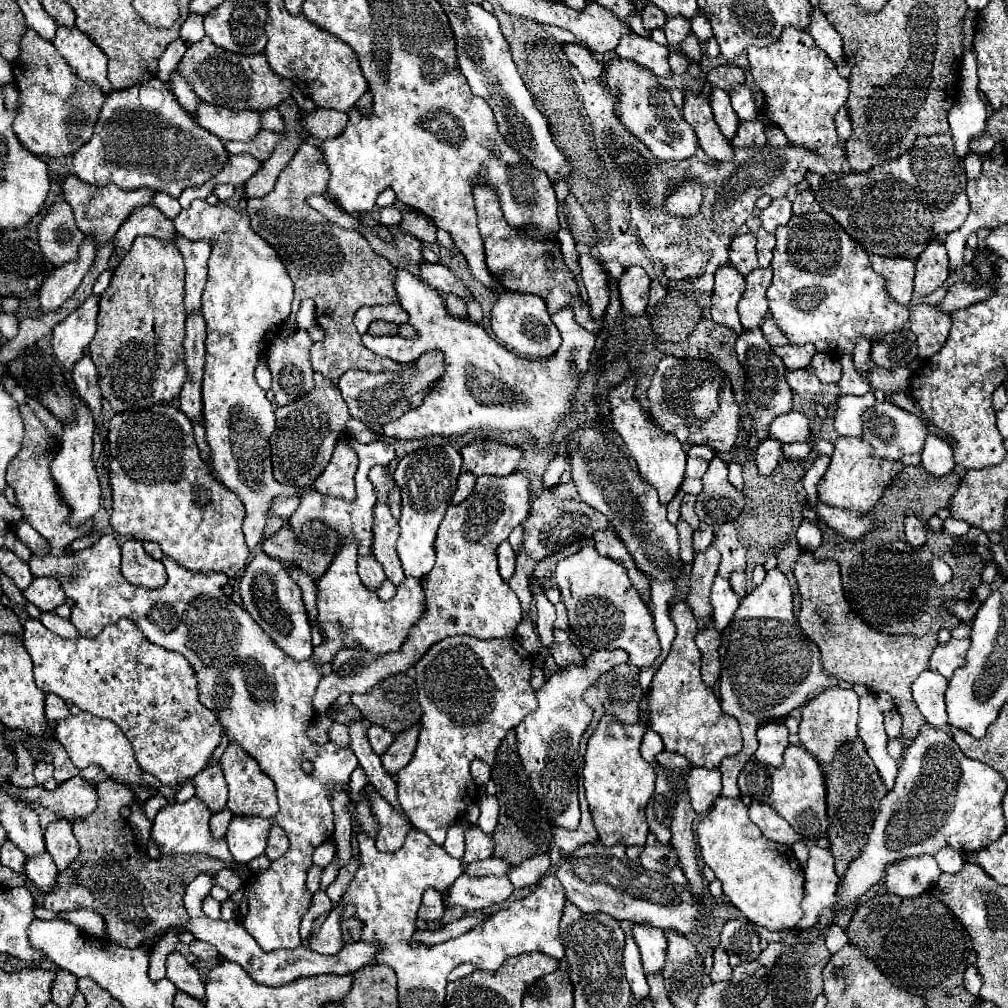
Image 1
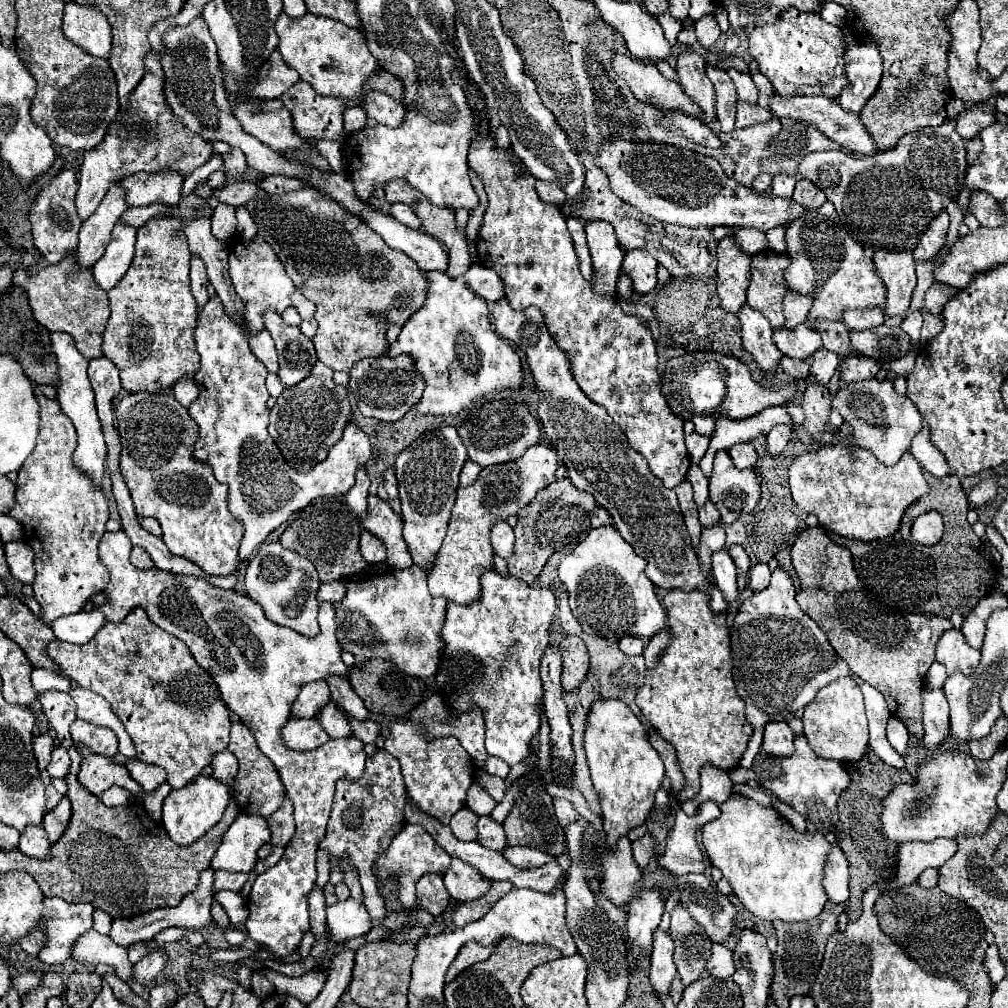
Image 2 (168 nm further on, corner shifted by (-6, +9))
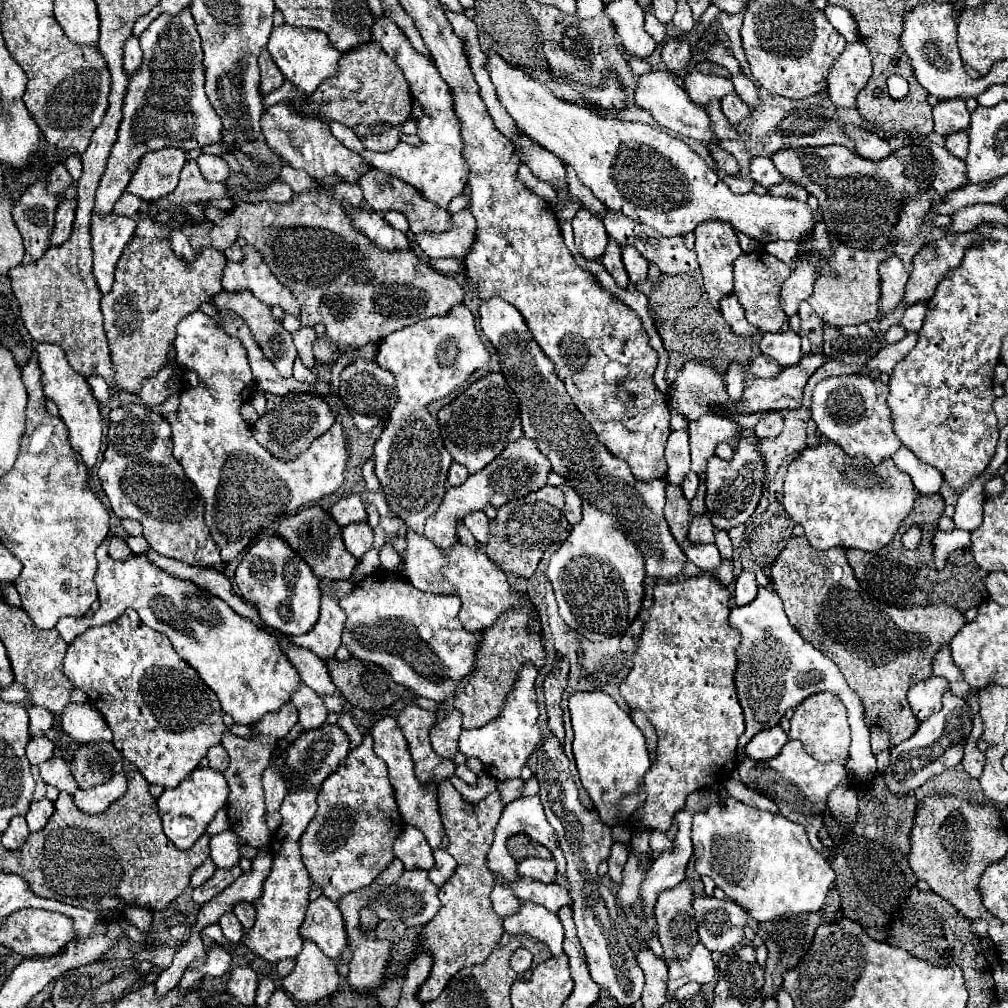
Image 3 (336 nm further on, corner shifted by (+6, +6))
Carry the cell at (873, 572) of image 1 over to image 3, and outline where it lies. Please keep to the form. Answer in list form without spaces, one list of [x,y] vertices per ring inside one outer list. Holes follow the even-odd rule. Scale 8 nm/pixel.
[[[919,494],[913,510],[905,518],[905,522],[901,522],[901,530],[897,530],[897,538],[893,538],[893,542],[889,542],[889,546],[881,548],[877,554],[869,554],[863,550],[845,550],[849,566],[853,568],[853,574],[859,582],[859,586],[867,594],[871,594],[873,598],[877,598],[879,602],[889,604],[889,606],[947,604],[947,606],[953,606],[963,612],[967,608],[975,608],[975,606],[983,604],[987,600],[987,588],[985,588],[987,572],[981,570],[973,562],[973,556],[969,554],[969,550],[955,550],[947,558],[947,564],[943,570],[939,570],[935,566],[933,536],[939,530],[937,524],[939,524],[939,518],[943,516],[943,510],[945,510],[943,496]],[[913,524],[923,526],[923,540],[917,550],[907,550],[901,542],[901,536]]]

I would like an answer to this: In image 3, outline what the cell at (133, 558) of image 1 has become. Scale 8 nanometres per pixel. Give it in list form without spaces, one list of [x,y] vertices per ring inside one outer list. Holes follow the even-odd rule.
[[[111,538],[111,544],[109,544],[109,556],[113,560],[127,560],[133,552],[127,548],[127,544],[121,540],[121,538]]]

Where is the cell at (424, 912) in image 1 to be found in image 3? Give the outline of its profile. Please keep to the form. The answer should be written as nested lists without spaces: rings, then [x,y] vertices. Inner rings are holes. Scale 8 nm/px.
[[[405,870],[403,876],[393,886],[383,890],[377,896],[377,900],[371,902],[369,906],[377,912],[379,920],[403,920],[409,928],[425,926],[441,908],[437,894],[439,894],[439,888],[427,878],[425,870]]]

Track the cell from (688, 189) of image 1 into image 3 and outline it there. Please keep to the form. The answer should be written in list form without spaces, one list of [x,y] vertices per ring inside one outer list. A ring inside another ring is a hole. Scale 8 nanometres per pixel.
[[[495,52],[487,54],[487,70],[491,82],[497,88],[501,104],[513,116],[517,128],[531,136],[535,142],[539,142],[545,150],[555,154],[561,162],[571,166],[577,172],[581,184],[585,184],[611,212],[625,214],[639,224],[647,224],[663,236],[685,236],[693,232],[701,222],[723,220],[729,222],[737,232],[743,232],[763,244],[773,240],[799,240],[813,228],[813,214],[807,202],[775,198],[771,194],[757,196],[753,192],[743,196],[733,194],[729,186],[719,178],[719,174],[683,140],[671,138],[669,134],[659,132],[657,128],[647,124],[609,120],[607,116],[585,112],[585,108],[571,108],[569,102],[557,98],[553,92],[545,92],[543,84],[529,78],[523,70],[507,64]]]

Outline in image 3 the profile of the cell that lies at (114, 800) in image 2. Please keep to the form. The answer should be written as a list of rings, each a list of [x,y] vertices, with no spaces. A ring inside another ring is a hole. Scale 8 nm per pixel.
[[[53,756],[47,762],[43,762],[39,766],[39,770],[41,770],[41,778],[45,780],[45,784],[51,784],[61,792],[75,794],[75,790],[79,788],[71,770],[69,770],[69,766],[59,756]]]

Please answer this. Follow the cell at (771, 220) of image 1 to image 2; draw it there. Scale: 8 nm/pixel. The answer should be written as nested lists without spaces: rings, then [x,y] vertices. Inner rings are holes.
[[[779,173],[773,177],[773,191],[771,195],[777,195],[777,197],[791,197],[793,195],[793,187],[795,187],[797,179],[789,173]]]

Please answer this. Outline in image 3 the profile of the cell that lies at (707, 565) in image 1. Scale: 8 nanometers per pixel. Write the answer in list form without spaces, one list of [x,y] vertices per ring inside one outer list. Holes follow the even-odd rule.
[[[707,514],[695,516],[691,520],[687,540],[691,544],[711,544],[713,542],[713,524],[711,524],[711,520],[709,520]]]

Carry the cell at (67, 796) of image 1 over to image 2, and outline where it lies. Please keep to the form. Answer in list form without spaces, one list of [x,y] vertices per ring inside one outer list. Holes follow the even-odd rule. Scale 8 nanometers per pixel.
[[[105,755],[85,757],[83,763],[81,763],[79,781],[93,795],[101,795],[105,789],[109,789],[113,785],[119,785],[119,787],[127,789],[131,795],[141,793],[141,785],[131,779],[127,767],[121,765],[121,763],[115,763],[113,757],[105,757]]]

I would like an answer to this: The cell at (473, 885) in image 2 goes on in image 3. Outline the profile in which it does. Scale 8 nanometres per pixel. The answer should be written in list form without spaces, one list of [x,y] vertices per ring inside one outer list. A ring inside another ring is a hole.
[[[433,850],[435,866],[429,870],[429,880],[435,882],[437,888],[441,888],[453,874],[455,874],[455,858],[445,850]]]

